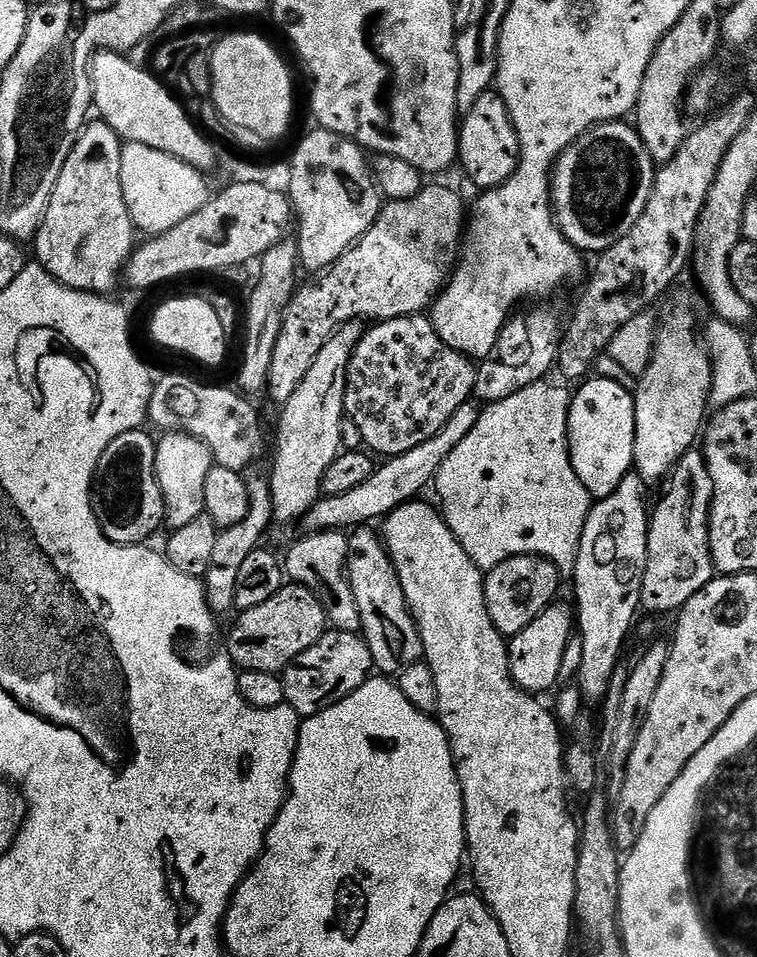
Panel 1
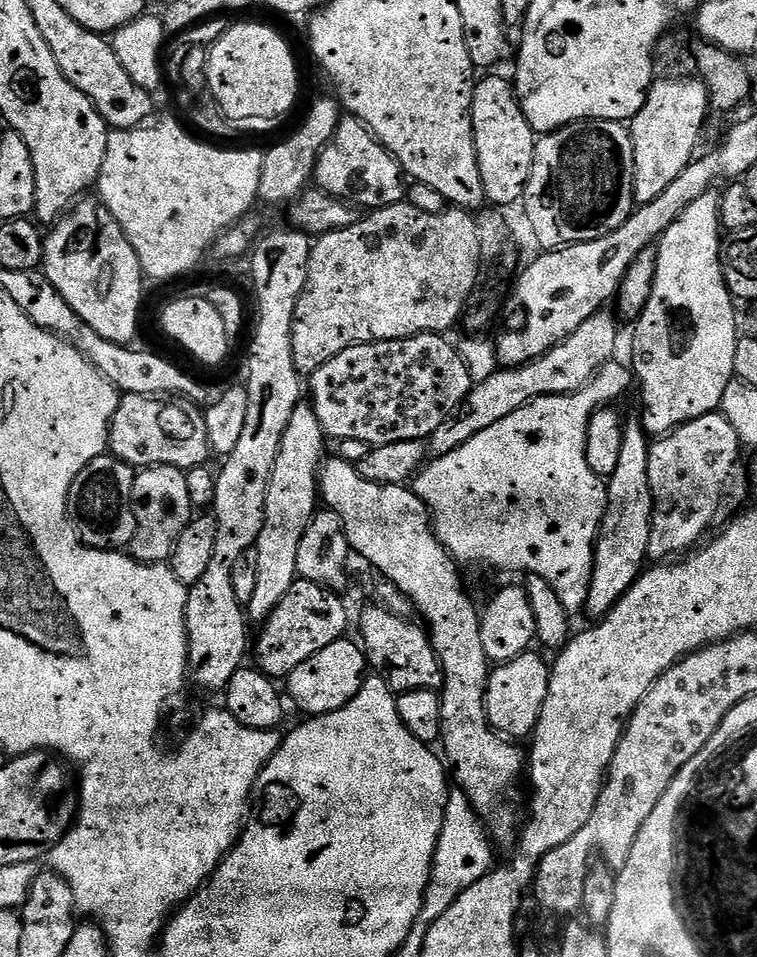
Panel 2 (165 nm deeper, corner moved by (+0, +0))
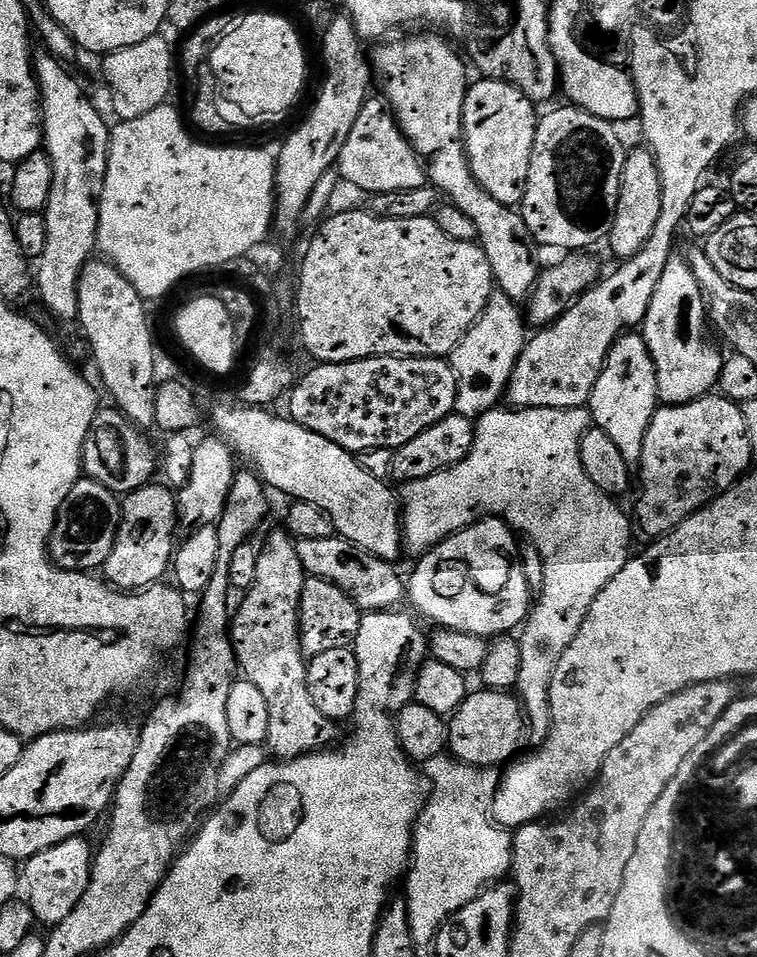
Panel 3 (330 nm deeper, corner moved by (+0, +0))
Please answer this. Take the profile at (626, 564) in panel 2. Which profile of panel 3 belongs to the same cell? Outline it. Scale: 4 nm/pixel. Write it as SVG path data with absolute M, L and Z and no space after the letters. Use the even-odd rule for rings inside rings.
M625 334L613 340L602 374L598 374L598 382L594 382L586 407L592 413L593 425L614 441L614 446L618 446L629 466L640 463L642 442L646 442L646 430L650 430L650 422L660 403L658 374L643 335Z

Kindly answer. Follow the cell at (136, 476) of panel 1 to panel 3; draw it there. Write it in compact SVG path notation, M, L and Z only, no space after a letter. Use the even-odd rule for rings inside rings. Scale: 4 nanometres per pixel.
M82 478L66 494L56 515L56 525L50 541L52 561L68 572L86 572L103 569L106 558L114 550L116 535L120 529L122 504L117 493L111 492L102 482Z

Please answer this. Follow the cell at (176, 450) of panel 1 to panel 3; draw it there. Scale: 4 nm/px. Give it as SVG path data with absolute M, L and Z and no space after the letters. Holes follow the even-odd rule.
M149 482L123 497L114 550L110 558L106 558L102 569L107 583L130 593L161 583L169 575L174 549L178 544L176 505L177 493L160 482Z

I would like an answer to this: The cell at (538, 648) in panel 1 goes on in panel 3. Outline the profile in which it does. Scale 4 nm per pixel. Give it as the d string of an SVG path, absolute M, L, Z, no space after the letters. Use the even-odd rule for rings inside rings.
M469 691L462 706L458 706L456 713L448 720L447 751L460 764L473 764L476 768L496 770L507 765L521 751L519 748L524 740L524 732L526 736L524 706L520 703L519 695L511 691L479 691Z

